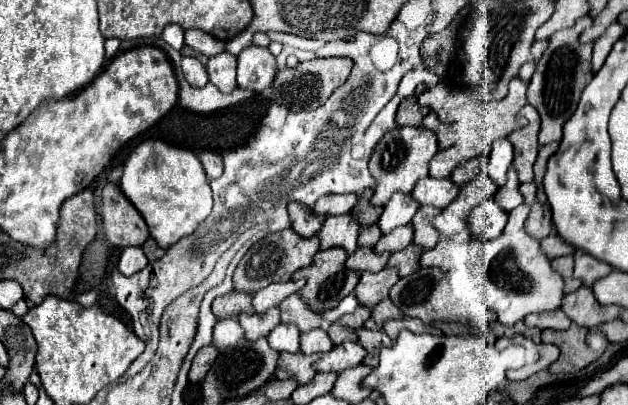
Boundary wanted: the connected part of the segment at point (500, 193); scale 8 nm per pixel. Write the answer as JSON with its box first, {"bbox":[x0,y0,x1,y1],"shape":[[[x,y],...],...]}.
{"bbox":[494,169,522,213],"shape":[[[510,169],[508,171],[508,181],[506,181],[506,185],[504,187],[500,187],[498,191],[496,191],[496,195],[494,195],[494,201],[508,213],[508,211],[512,211],[514,207],[518,207],[520,203],[522,203],[522,195],[520,195],[520,191],[518,191],[518,177],[516,177],[516,171],[514,169]]]}

